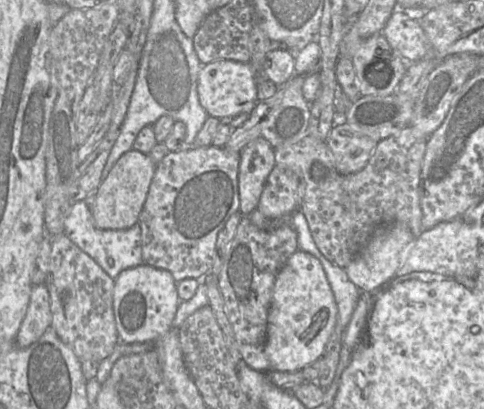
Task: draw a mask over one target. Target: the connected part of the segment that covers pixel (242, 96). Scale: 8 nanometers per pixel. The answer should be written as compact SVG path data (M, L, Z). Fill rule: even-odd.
M216 60L202 66L197 85L201 106L209 116L230 120L240 113L251 113L259 101L257 98L256 75L250 63L233 60Z

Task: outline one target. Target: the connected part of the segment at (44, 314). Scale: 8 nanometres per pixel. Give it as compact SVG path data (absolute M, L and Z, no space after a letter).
M46 284L34 285L29 306L16 336L16 346L26 348L52 327L51 299Z

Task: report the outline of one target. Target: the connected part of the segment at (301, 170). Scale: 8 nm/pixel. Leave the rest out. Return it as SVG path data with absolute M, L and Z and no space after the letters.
M407 126L398 133L380 140L366 166L354 174L340 174L326 140L304 136L299 141L274 148L275 165L295 173L304 185L300 209L305 215L312 237L321 253L333 264L346 268L364 248L371 236L384 225L405 223L415 238L422 232L420 205L420 175L428 138Z

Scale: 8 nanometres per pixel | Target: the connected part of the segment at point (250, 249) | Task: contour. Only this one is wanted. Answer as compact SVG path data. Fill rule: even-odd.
M243 215L233 240L223 250L218 286L224 300L224 310L242 360L260 372L272 370L265 354L265 344L274 282L288 258L298 249L297 233L290 225L263 230L254 225L249 216Z

